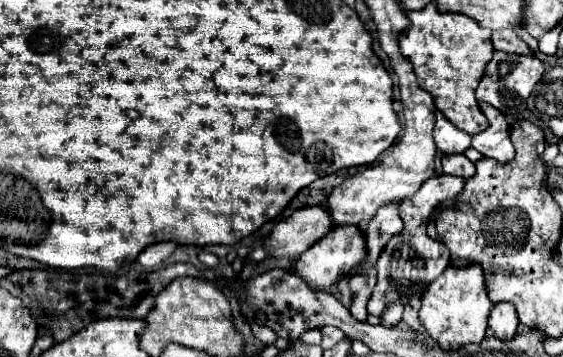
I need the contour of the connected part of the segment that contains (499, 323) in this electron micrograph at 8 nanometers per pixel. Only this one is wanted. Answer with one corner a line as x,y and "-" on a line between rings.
507,301
493,305
493,309
489,313
491,335
495,335
499,339
511,339
517,331
517,325
519,325
519,319
517,319
513,305
509,305

